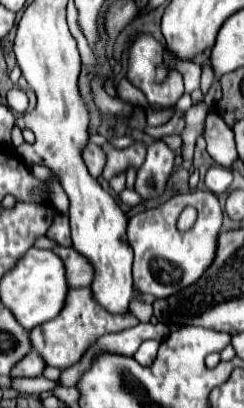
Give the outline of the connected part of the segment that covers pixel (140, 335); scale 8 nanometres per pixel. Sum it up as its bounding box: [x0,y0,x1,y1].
[99,323,169,357]

